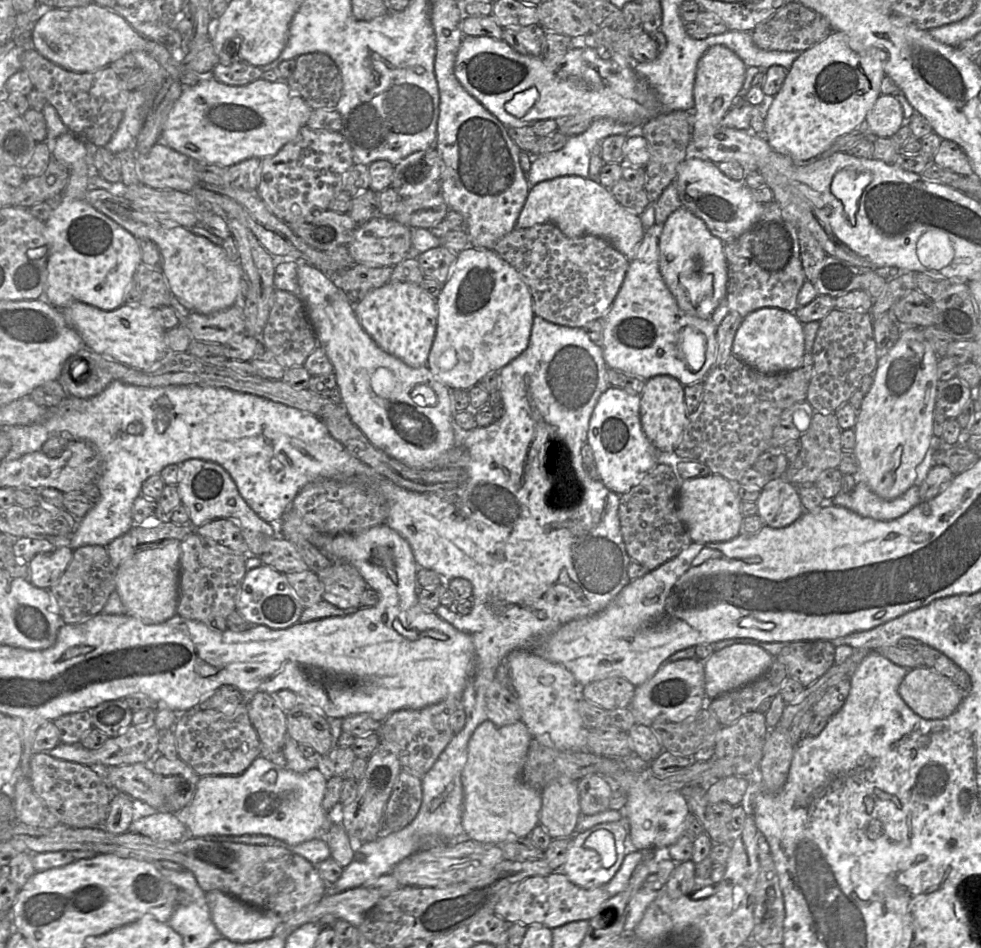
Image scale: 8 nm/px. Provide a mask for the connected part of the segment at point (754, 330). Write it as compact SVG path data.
M764 307L743 318L732 345L732 354L762 374L777 374L799 369L805 354L803 324L794 312Z

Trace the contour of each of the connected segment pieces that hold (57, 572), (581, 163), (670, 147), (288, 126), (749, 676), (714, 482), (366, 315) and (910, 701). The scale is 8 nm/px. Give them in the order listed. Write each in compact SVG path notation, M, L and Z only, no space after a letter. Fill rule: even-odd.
M68 546L36 554L28 563L28 580L38 588L49 589L67 569L73 557Z
M590 124L583 133L569 137L562 149L532 157L527 181L530 186L534 186L542 181L562 176L577 175L587 178L591 156L606 137L616 134L627 136L634 132L638 130L591 127Z
M682 110L663 112L642 124L639 133L646 139L649 151L649 160L644 166L646 174L644 189L649 201L655 202L664 189L675 180L678 166L687 157L687 146L692 136L691 112Z
M215 78L201 80L183 91L174 104L165 121L160 142L197 162L229 167L248 158L275 155L296 138L302 126L306 126L312 110L286 81L269 82L259 78L243 86L231 86Z
M734 644L714 651L703 662L707 702L754 682L774 659L764 649L750 644Z
M709 474L681 481L678 511L693 543L706 544L730 541L740 535L743 515L738 496L740 484L721 475Z
M389 281L368 292L354 305L354 312L361 327L382 349L411 367L420 367L427 363L436 334L436 299L420 285Z
M927 667L908 670L898 692L909 708L926 720L952 716L965 697L950 678Z

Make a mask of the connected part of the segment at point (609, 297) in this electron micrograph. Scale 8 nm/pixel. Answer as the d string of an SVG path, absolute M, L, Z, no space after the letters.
M552 223L537 224L530 228L515 227L498 240L493 251L515 268L527 284L535 315L567 327L583 327L590 321L602 320L620 290L630 263L606 239L594 235L569 238Z

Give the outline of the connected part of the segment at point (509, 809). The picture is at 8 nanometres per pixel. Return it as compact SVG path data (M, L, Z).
M487 719L473 732L468 743L467 762L461 776L463 786L462 826L467 838L481 843L499 845L511 837L527 837L539 825L541 791L525 784L521 777L532 739L533 736L523 721L497 726Z

